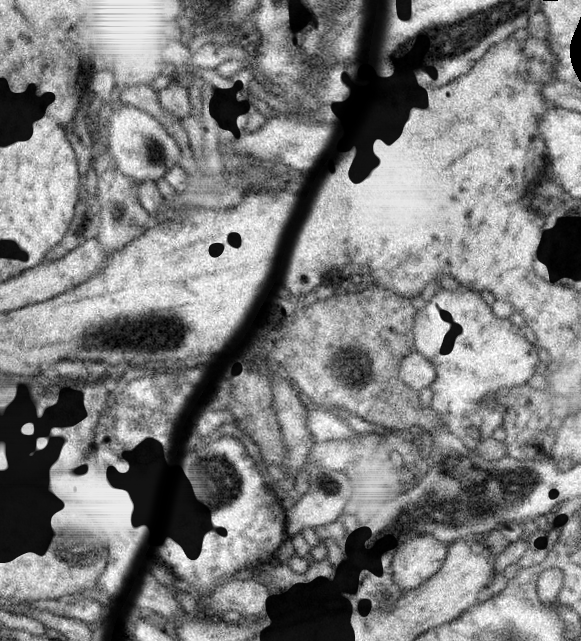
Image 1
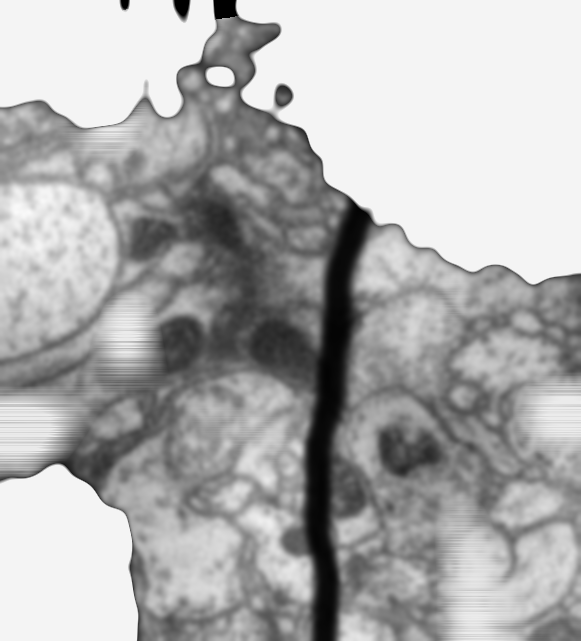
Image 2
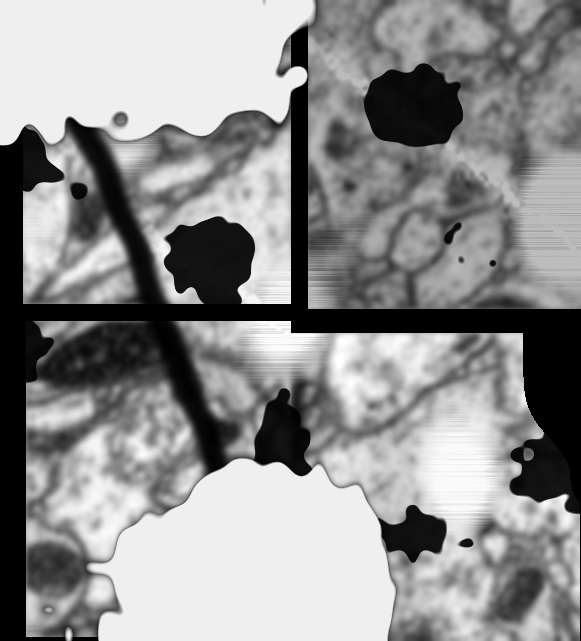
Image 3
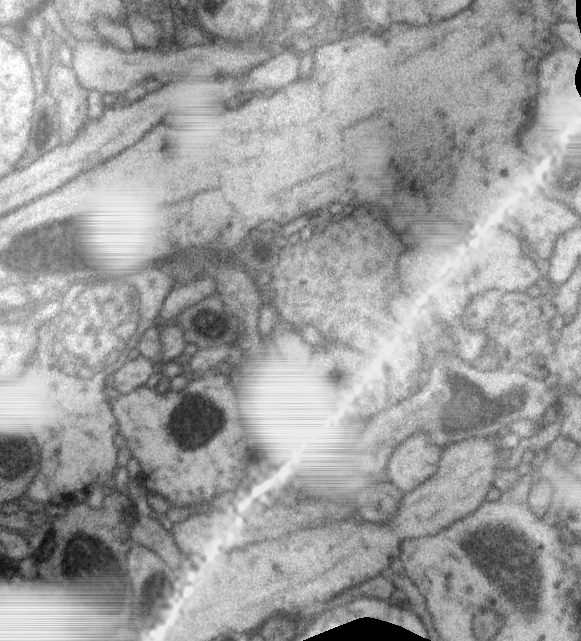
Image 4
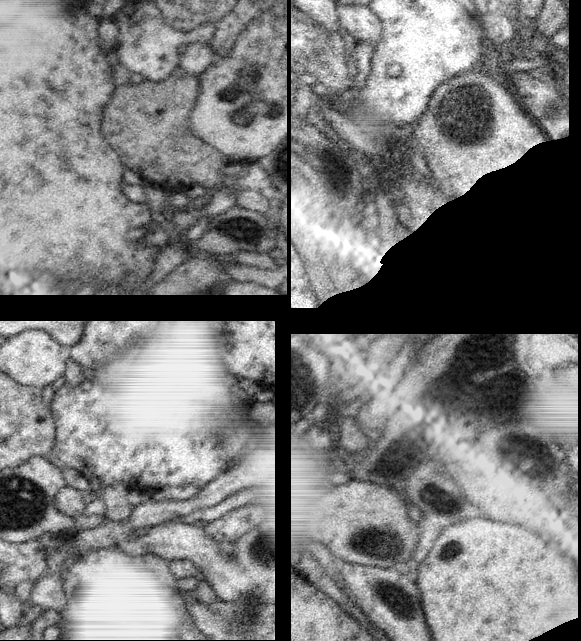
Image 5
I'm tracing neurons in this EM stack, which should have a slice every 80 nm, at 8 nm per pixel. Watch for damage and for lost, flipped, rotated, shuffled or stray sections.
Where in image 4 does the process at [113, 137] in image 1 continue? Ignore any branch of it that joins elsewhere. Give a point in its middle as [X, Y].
[101, 67]

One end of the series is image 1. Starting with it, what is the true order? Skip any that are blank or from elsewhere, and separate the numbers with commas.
1, 4, 3, 2, 5

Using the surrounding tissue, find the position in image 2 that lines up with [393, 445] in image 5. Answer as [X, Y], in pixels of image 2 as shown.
[236, 210]

